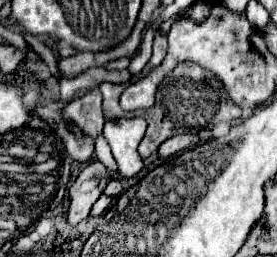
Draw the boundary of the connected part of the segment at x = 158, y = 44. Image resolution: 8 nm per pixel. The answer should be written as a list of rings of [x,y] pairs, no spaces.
[[[157,28],[155,38],[153,38],[153,54],[151,54],[151,58],[149,58],[149,62],[147,62],[147,66],[145,66],[143,72],[157,68],[159,62],[165,58],[165,42],[167,42],[167,38],[163,34],[159,34],[159,28]]]

